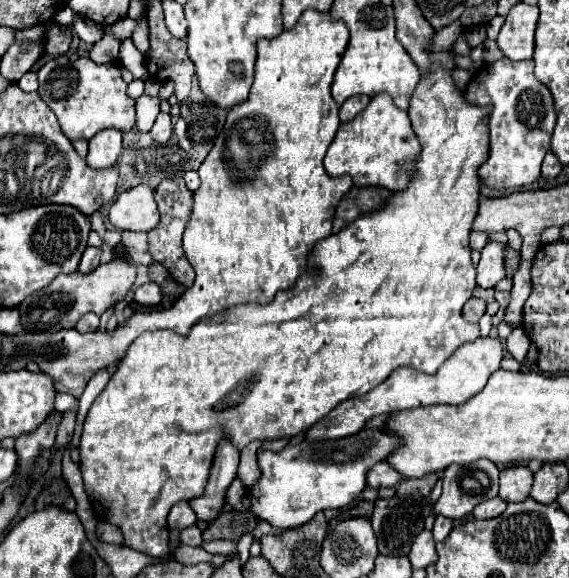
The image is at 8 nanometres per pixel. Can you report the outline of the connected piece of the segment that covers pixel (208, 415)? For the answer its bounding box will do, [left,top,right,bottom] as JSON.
[80,22,490,558]

